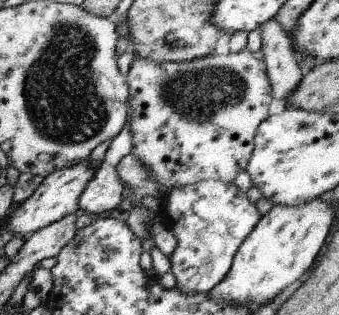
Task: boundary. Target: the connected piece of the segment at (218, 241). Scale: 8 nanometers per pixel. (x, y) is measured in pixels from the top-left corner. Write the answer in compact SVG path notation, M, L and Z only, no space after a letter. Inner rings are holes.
M199 180L195 184L185 184L185 186L177 186L171 191L162 192L161 222L170 229L176 239L176 246L168 256L170 271L175 277L174 287L179 292L206 293L215 288L227 274L237 247L257 224L257 220L260 218L259 212L255 208L255 204L249 202L245 192L239 190L233 182L225 184L221 180Z

